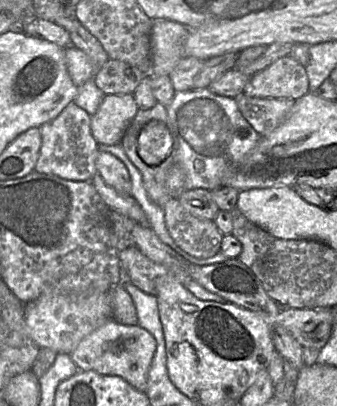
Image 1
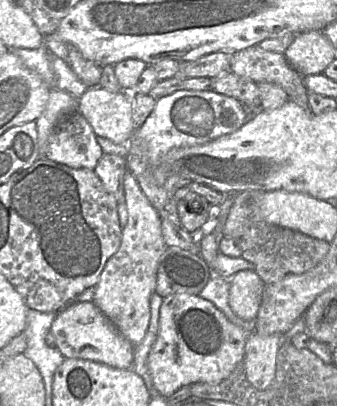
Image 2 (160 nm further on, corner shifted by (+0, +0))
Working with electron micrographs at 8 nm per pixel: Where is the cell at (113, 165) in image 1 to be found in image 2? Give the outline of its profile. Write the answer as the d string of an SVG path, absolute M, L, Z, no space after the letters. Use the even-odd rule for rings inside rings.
M126 171L124 175L123 187L128 222L122 229L119 249L106 263L94 287L92 303L136 348L148 331L151 318L150 299L155 293L158 266L167 246L162 235L162 219L130 171Z

